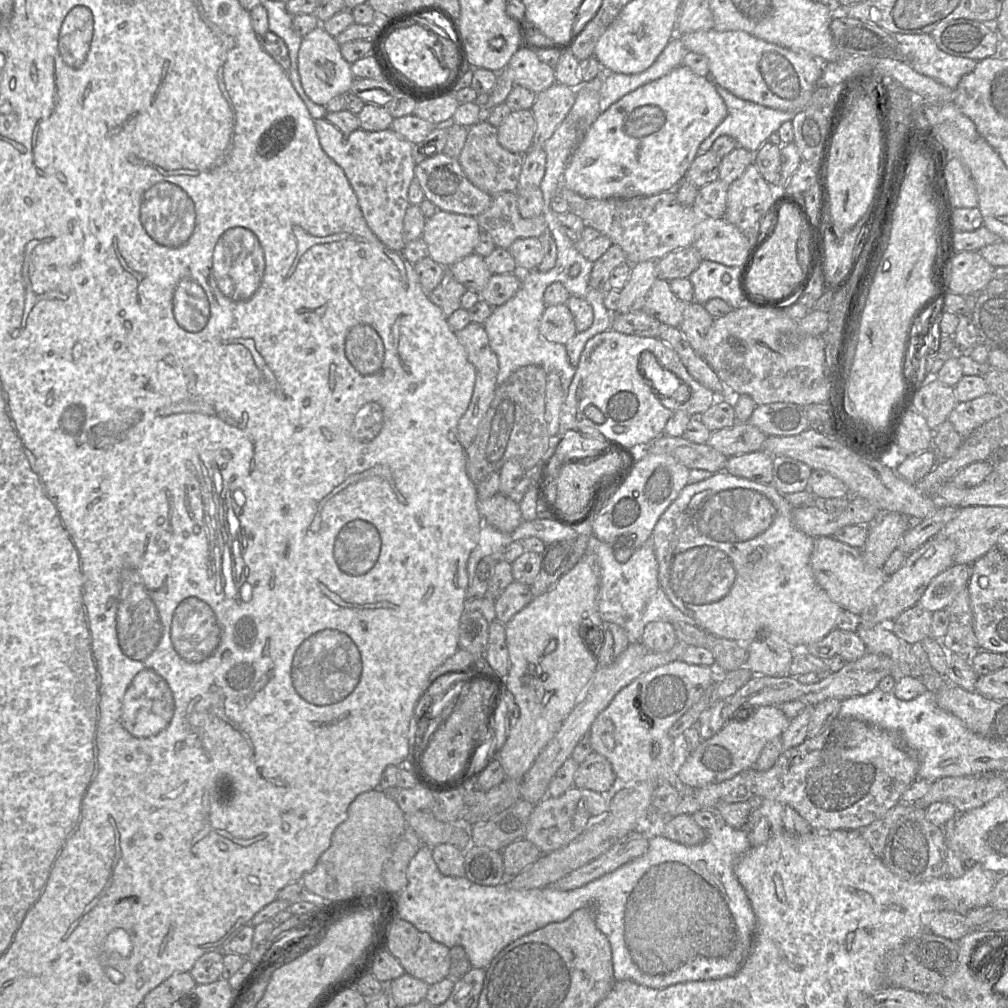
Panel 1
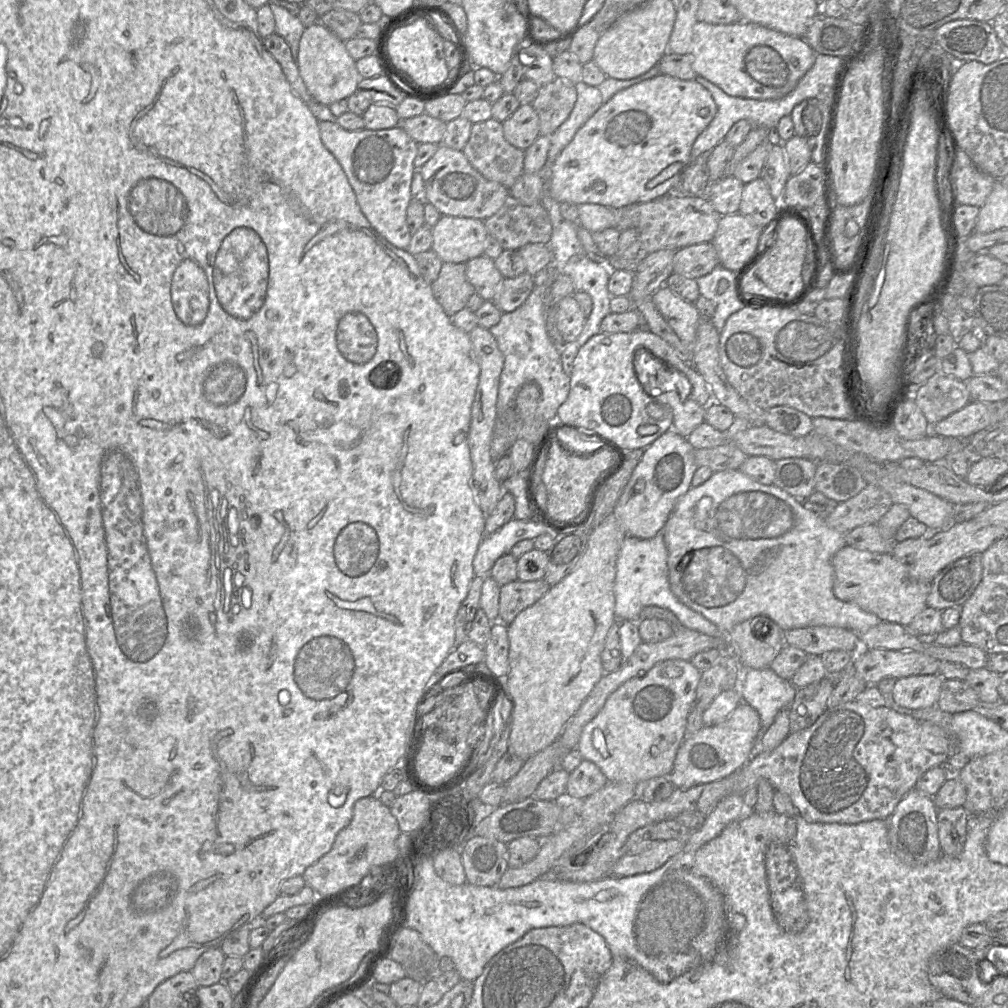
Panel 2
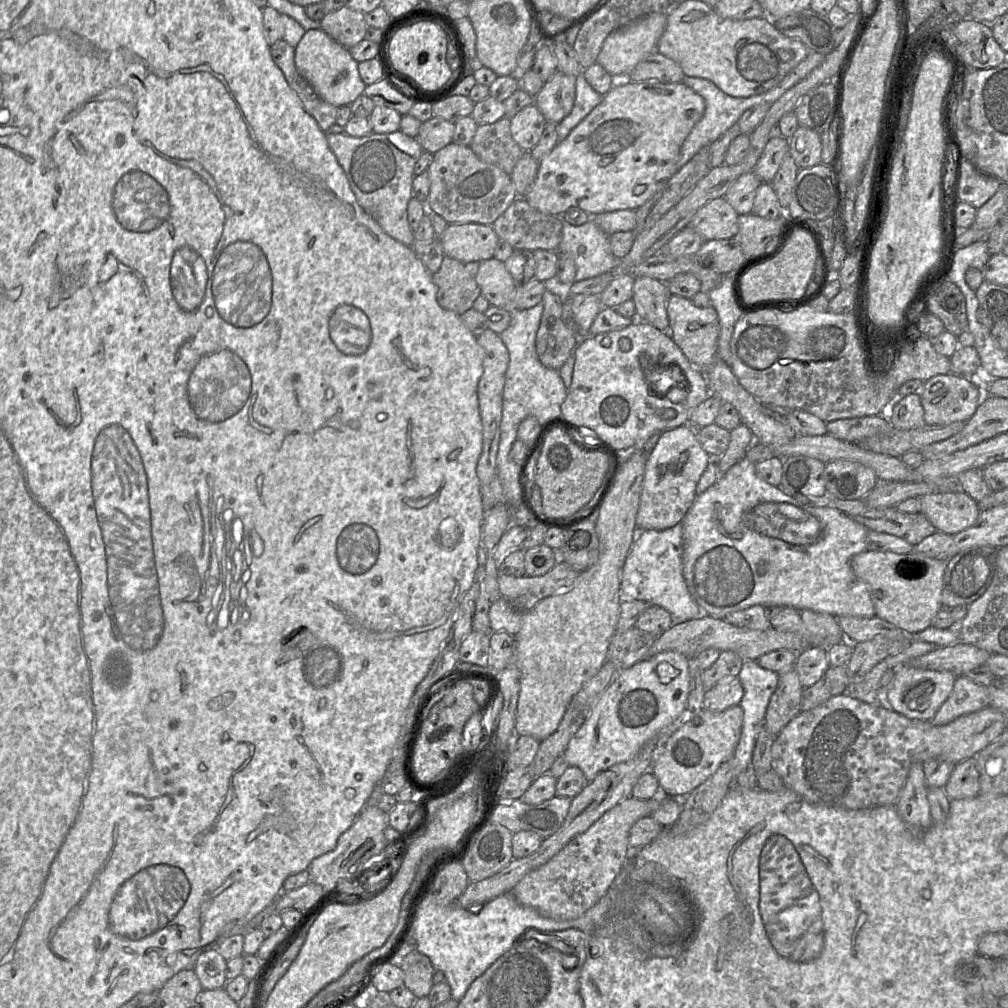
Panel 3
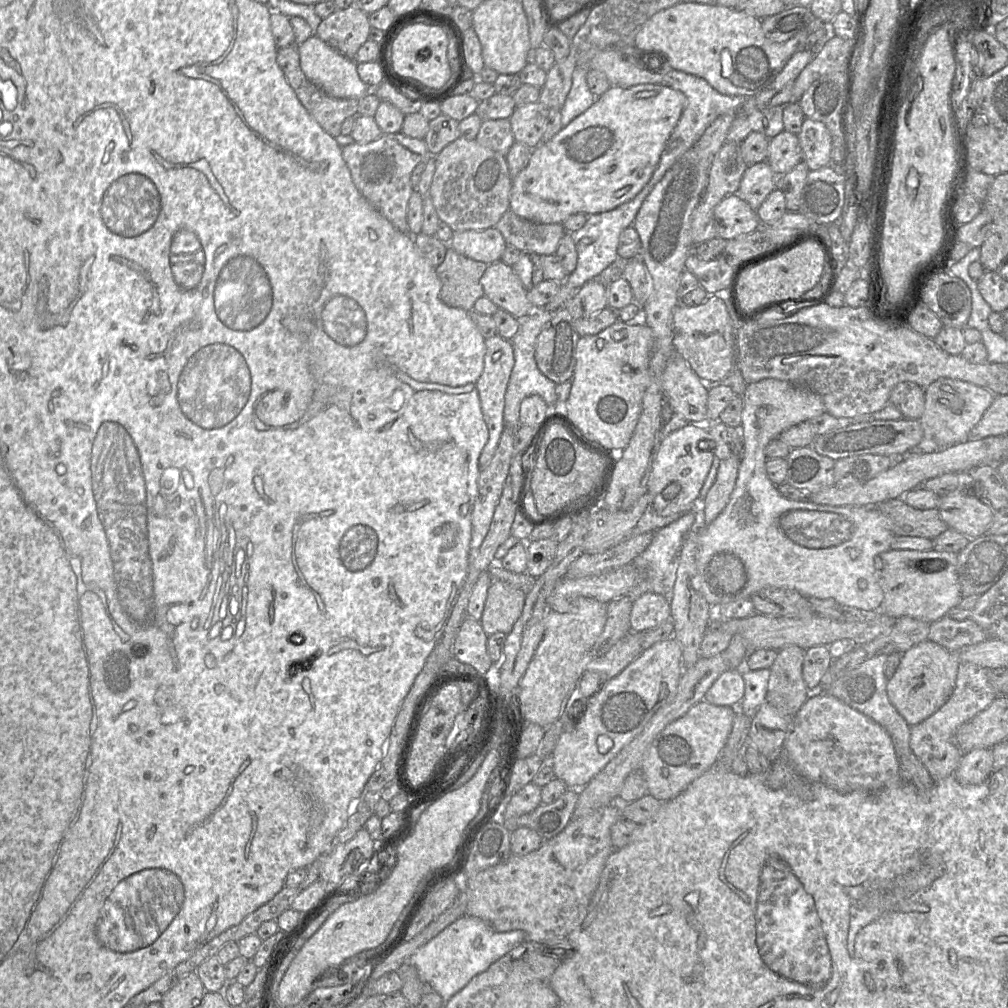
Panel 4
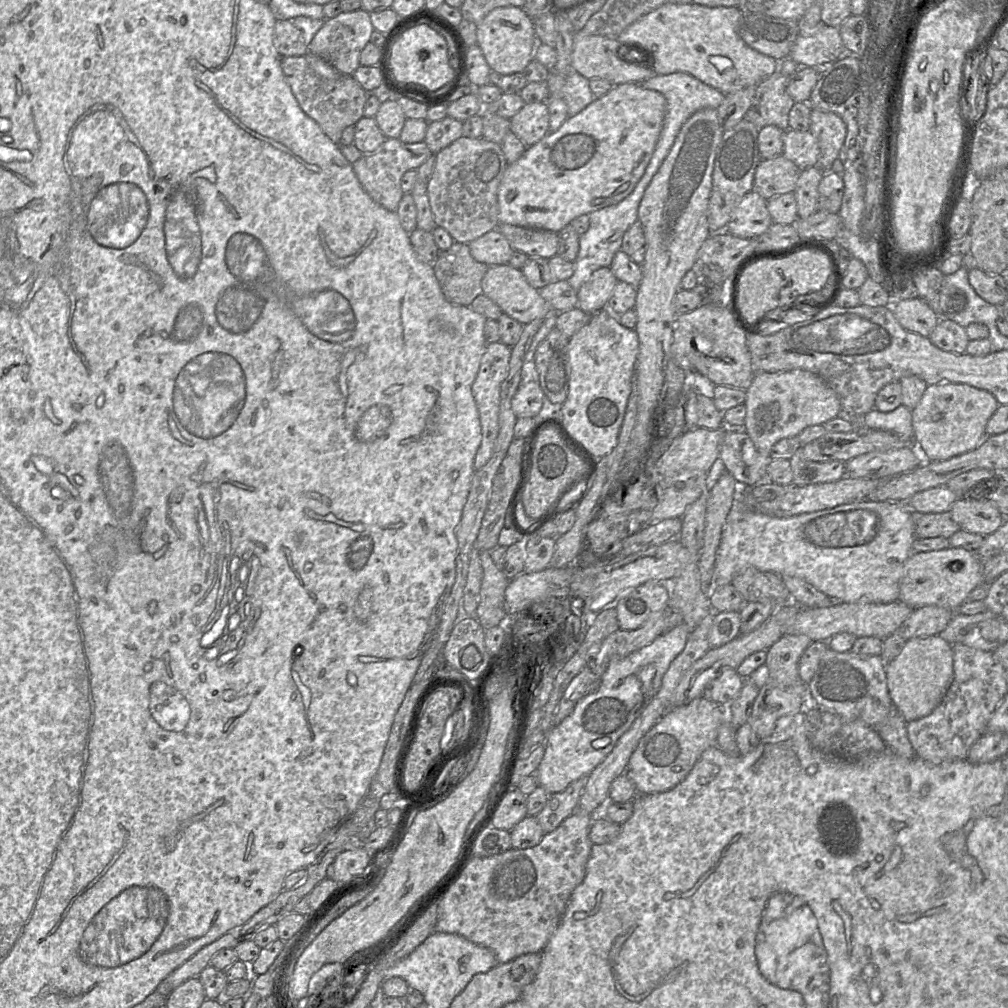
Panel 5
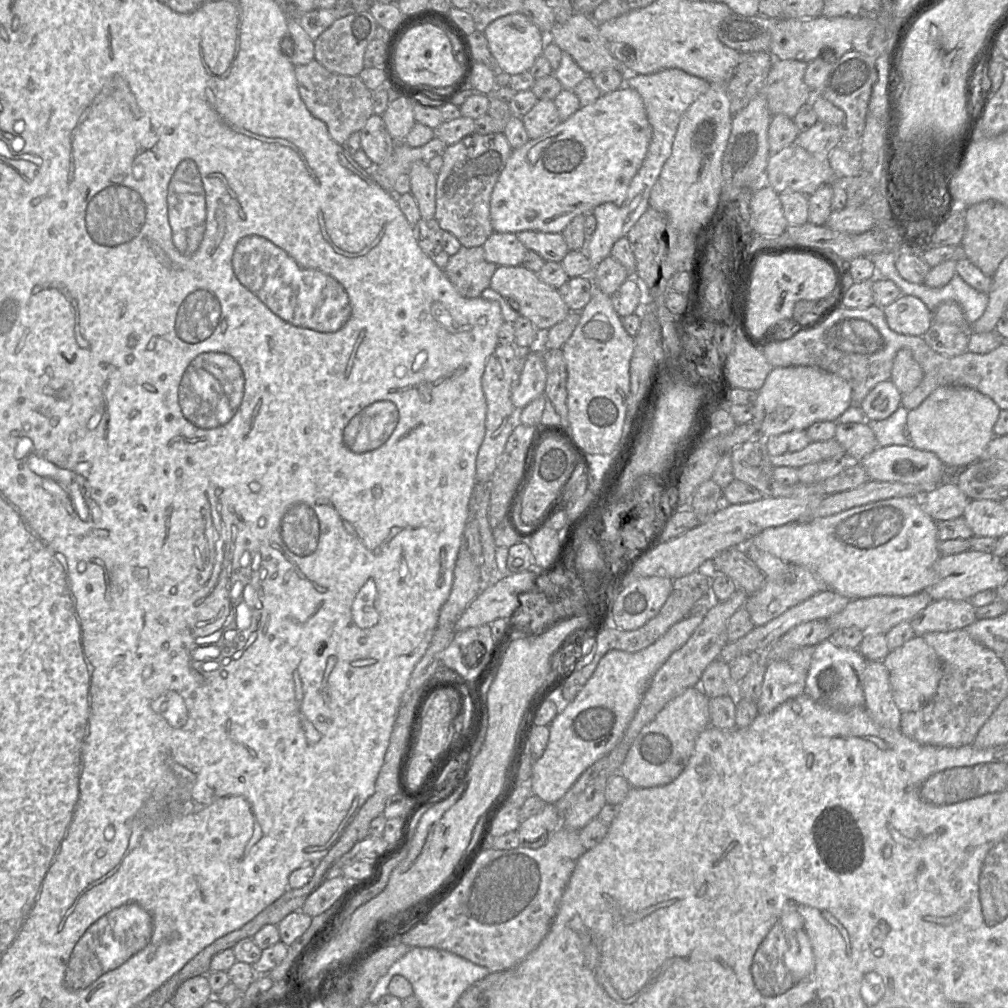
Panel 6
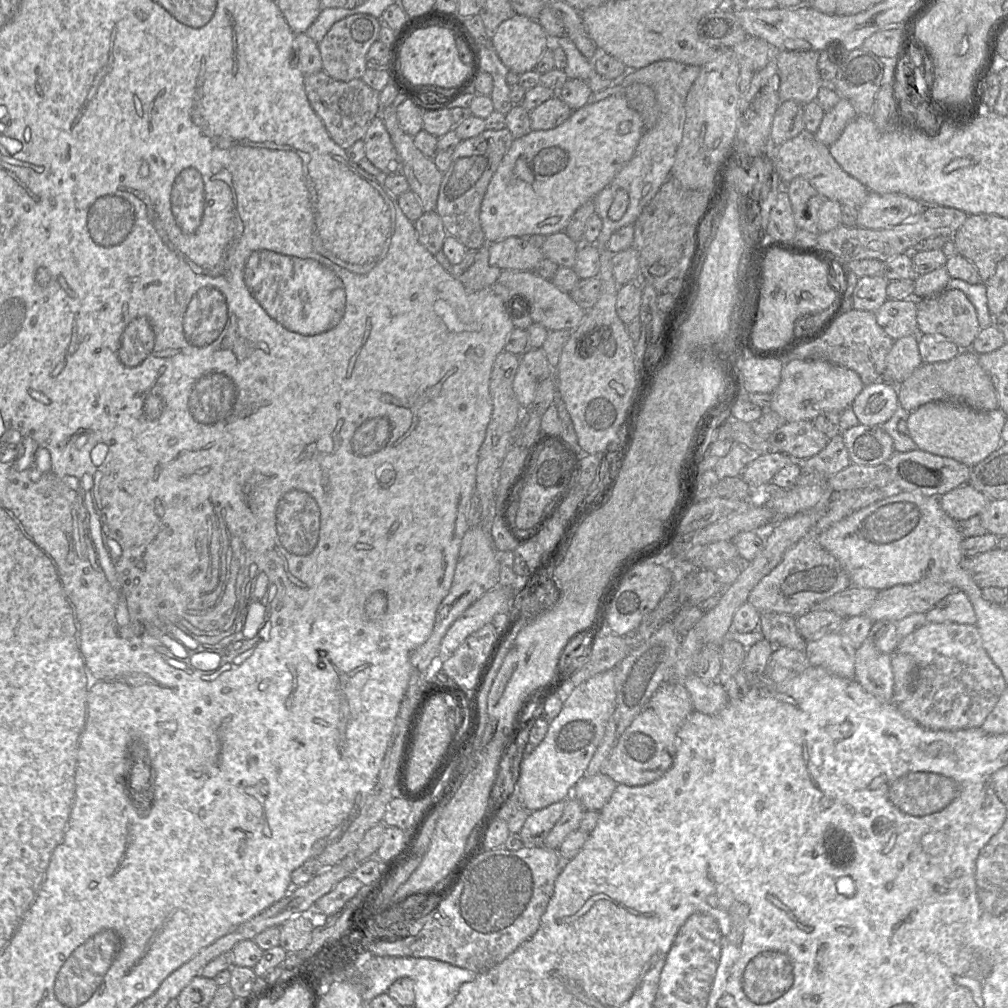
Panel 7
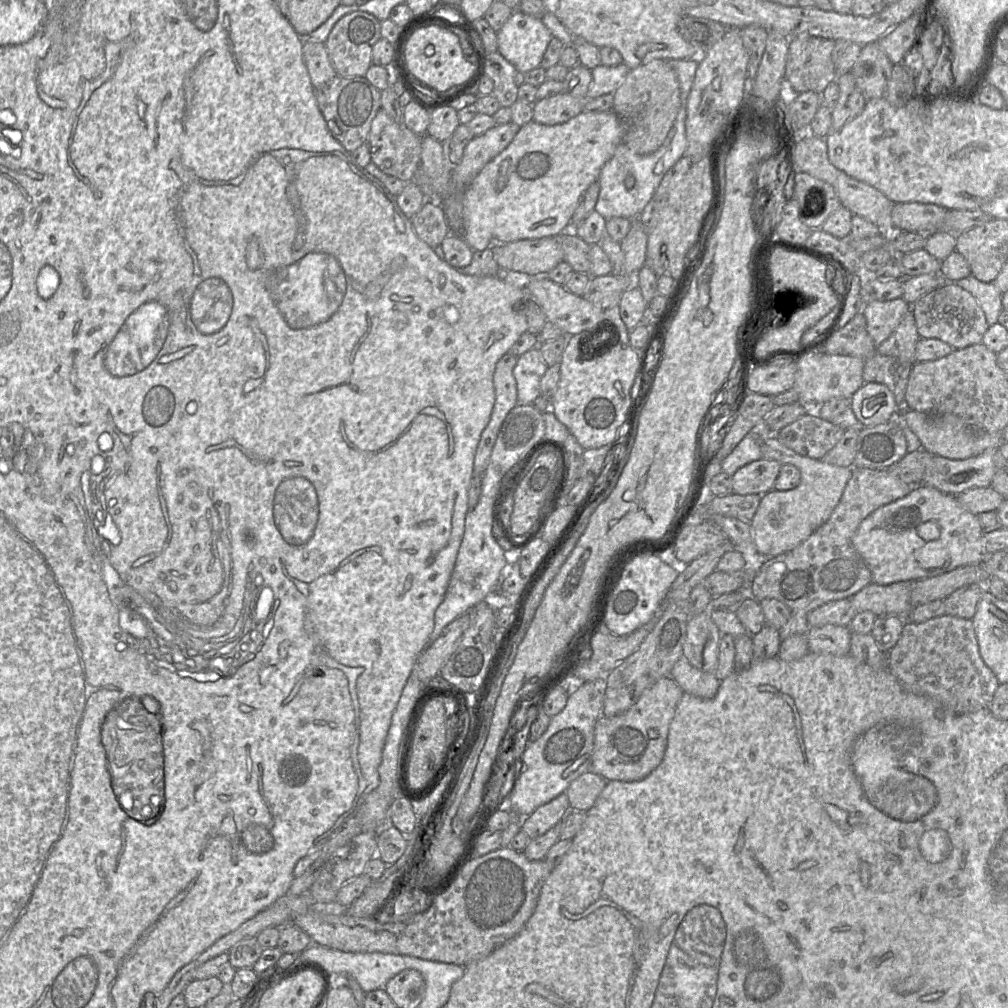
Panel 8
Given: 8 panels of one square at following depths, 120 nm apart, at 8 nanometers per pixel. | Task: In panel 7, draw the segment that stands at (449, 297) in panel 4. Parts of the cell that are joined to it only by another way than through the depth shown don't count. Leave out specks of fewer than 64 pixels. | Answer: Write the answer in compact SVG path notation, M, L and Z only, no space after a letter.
M488 246L468 249L463 261L451 267L451 274L468 292L477 292L495 284L501 269L489 263Z

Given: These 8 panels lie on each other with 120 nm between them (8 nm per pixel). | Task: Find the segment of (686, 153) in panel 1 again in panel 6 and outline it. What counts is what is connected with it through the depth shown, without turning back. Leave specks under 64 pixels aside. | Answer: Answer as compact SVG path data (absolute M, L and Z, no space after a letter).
M623 85L613 92L602 94L592 104L581 107L574 115L558 124L547 134L536 139L530 139L524 146L512 151L504 170L494 186L490 198L490 218L494 232L517 234L522 231L539 231L562 234L567 225L578 215L592 213L594 208L608 202L614 203L617 206L622 205L626 199L629 184L646 156L651 134L651 127L647 119L643 100L639 93L629 86Z

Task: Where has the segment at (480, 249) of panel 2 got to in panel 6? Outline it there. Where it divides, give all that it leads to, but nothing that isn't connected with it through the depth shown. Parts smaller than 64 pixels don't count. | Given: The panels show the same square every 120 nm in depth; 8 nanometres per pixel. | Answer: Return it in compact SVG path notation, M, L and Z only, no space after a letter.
M497 232L486 240L483 249L486 261L498 266L520 266L529 251L515 233Z

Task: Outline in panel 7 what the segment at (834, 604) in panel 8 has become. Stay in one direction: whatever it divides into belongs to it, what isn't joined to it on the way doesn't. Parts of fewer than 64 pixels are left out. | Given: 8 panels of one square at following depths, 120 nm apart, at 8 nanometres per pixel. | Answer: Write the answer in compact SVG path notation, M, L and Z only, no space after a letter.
M811 610L796 618L797 629L806 641L838 632L844 618L826 610Z

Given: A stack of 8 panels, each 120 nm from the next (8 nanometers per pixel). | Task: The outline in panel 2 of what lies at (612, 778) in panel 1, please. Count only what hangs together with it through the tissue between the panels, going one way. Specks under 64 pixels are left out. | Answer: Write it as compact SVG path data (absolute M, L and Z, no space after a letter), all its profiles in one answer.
M583 759L570 774L566 786L566 796L585 799L608 783L606 776L593 762Z

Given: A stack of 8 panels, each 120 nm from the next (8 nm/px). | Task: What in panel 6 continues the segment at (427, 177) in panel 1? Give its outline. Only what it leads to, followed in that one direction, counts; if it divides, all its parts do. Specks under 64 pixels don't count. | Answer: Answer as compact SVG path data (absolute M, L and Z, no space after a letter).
M503 132L473 133L447 146L437 175L434 218L443 231L454 235L463 247L483 246L494 232L490 218L490 198L513 149Z

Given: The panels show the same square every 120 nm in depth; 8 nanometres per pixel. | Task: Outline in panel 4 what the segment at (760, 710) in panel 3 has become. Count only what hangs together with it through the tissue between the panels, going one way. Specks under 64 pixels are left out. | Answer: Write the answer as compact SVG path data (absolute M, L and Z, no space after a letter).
M745 666L737 669L741 670L745 683L744 697L738 705L738 710L753 719L766 701L771 671L769 668L749 670Z

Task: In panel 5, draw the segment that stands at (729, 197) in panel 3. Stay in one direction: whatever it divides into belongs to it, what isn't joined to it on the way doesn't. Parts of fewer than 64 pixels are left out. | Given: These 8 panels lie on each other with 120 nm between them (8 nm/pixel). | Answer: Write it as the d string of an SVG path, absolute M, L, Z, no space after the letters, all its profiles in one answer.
M782 154L762 159L755 170L752 191L766 201L777 195L792 193L800 173L801 170Z

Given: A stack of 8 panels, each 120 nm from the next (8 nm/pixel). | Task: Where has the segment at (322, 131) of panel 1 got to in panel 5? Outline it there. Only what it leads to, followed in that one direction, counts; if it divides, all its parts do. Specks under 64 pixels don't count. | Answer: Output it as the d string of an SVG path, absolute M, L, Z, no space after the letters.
M386 138L377 150L364 153L360 159L352 163L352 166L368 195L387 210L397 212L404 194L401 188L402 176L409 170L417 170L432 154L425 141L405 143L399 138Z

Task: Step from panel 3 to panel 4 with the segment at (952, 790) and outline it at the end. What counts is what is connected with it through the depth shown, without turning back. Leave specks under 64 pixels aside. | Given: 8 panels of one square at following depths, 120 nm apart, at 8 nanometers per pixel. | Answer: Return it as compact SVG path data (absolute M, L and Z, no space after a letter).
M981 748L963 755L953 775L963 785L977 785L983 783L990 776L992 770L991 748Z

